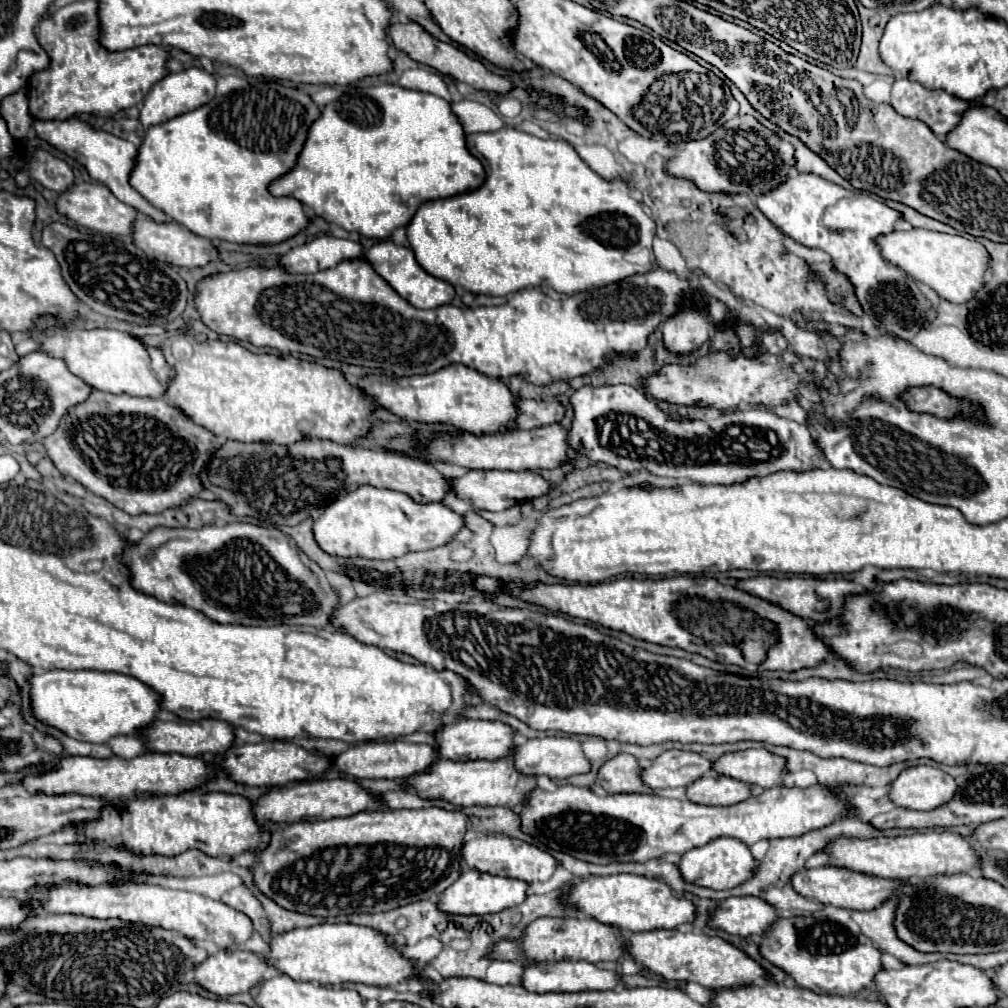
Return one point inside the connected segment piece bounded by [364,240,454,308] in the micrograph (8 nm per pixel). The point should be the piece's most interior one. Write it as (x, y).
(397, 265)

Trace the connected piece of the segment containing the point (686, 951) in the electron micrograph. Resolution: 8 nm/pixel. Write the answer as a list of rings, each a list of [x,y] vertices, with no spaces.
[[[652,930],[652,932],[636,932],[628,938],[628,954],[644,964],[650,972],[666,978],[666,980],[682,980],[682,982],[698,982],[706,988],[722,990],[722,988],[740,988],[748,986],[756,980],[766,978],[766,970],[744,954],[734,944],[718,938],[696,934],[692,930]]]

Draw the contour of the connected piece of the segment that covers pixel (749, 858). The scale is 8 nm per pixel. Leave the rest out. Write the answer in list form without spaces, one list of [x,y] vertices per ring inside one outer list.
[[[716,838],[702,848],[692,848],[690,852],[686,852],[678,862],[678,866],[684,880],[712,890],[726,890],[726,888],[736,888],[744,884],[748,878],[752,878],[756,870],[756,860],[744,842],[736,838]]]

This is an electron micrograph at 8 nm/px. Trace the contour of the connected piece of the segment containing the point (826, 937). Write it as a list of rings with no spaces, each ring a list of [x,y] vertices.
[[[812,916],[778,918],[764,934],[760,954],[786,970],[802,988],[818,994],[854,996],[862,988],[870,988],[874,976],[882,970],[882,952],[862,932],[852,932],[844,924]]]

